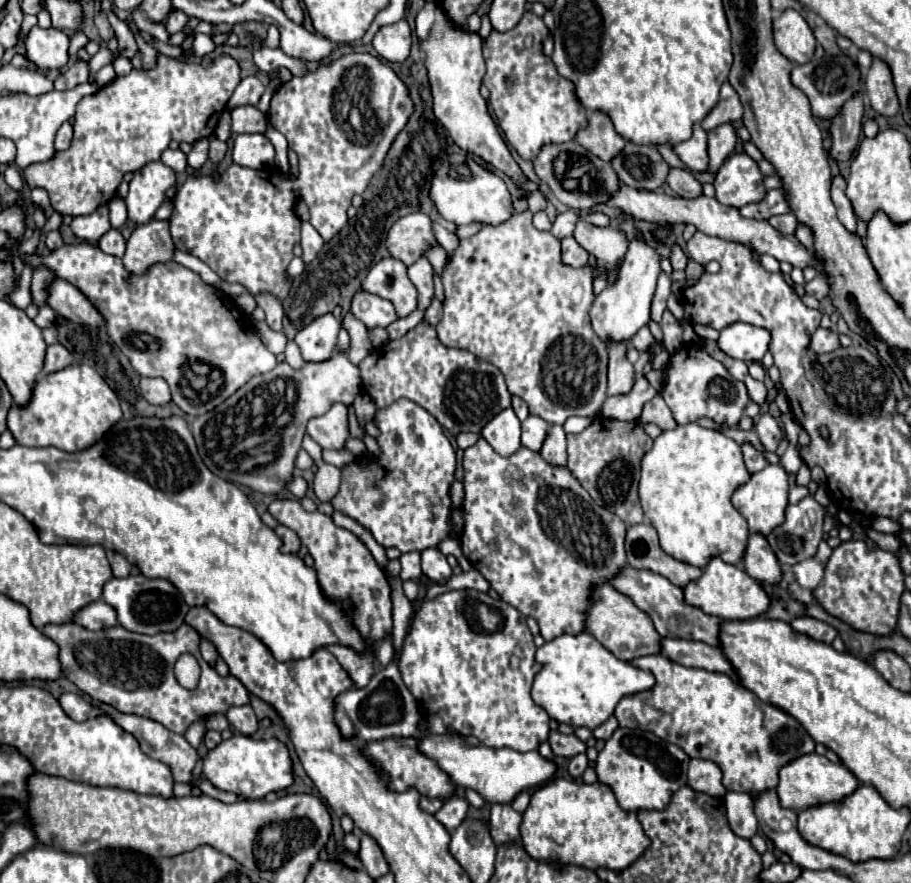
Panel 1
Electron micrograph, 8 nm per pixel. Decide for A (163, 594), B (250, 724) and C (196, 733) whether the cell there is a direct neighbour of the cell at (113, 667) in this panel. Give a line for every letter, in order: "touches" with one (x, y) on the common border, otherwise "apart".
A: touches (148, 634)
B: touches (235, 705)
C: touches (193, 722)

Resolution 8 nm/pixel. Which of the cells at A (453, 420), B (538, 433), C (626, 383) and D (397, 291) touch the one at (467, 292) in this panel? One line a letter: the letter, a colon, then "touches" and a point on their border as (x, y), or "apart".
A: touches (476, 358)
B: touches (540, 418)
C: touches (607, 368)
D: apart

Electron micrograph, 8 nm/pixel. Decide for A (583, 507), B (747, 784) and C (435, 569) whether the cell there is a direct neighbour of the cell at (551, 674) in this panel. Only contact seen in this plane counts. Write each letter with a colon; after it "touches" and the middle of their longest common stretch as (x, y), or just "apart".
A: touches (566, 634)
B: touches (641, 690)
C: apart

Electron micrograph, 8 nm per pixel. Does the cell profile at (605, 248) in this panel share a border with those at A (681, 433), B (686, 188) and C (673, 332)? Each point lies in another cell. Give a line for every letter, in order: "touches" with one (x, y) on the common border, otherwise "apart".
A: apart
B: apart
C: apart

